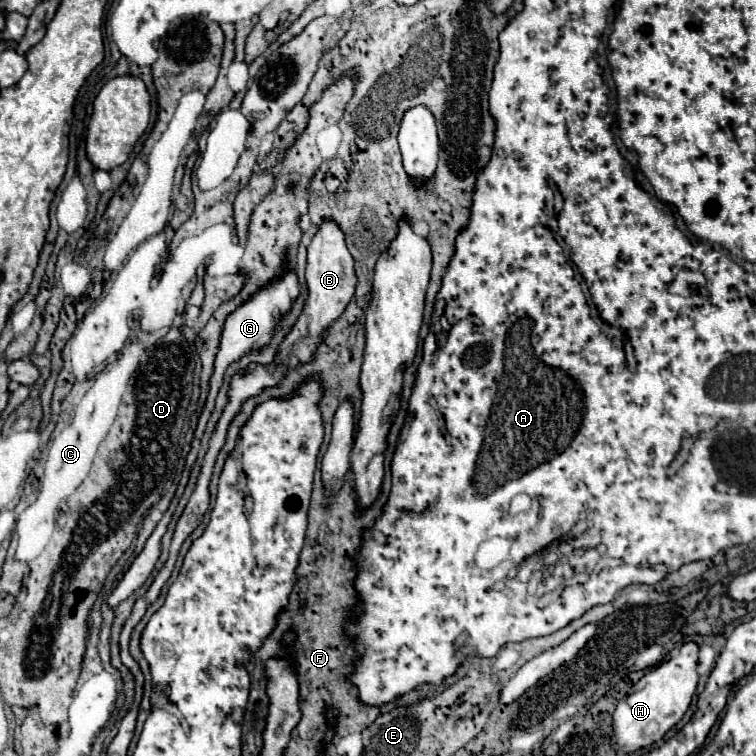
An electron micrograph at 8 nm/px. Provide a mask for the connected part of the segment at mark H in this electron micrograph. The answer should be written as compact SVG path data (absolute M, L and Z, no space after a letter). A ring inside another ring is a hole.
M685 643L677 655L653 667L649 673L645 673L617 703L613 711L613 729L611 729L611 743L617 751L635 753L637 749L649 747L681 721L681 717L691 705L699 681L697 655L699 647L695 643Z

